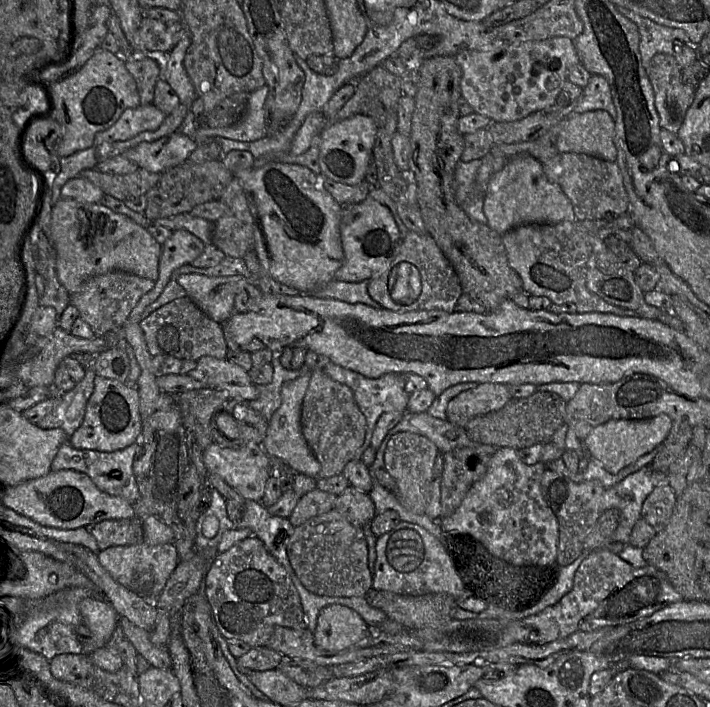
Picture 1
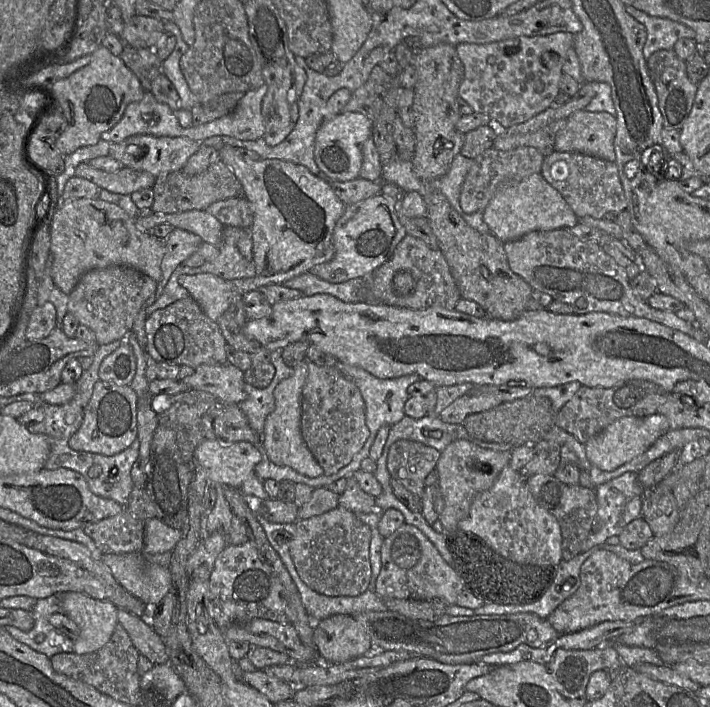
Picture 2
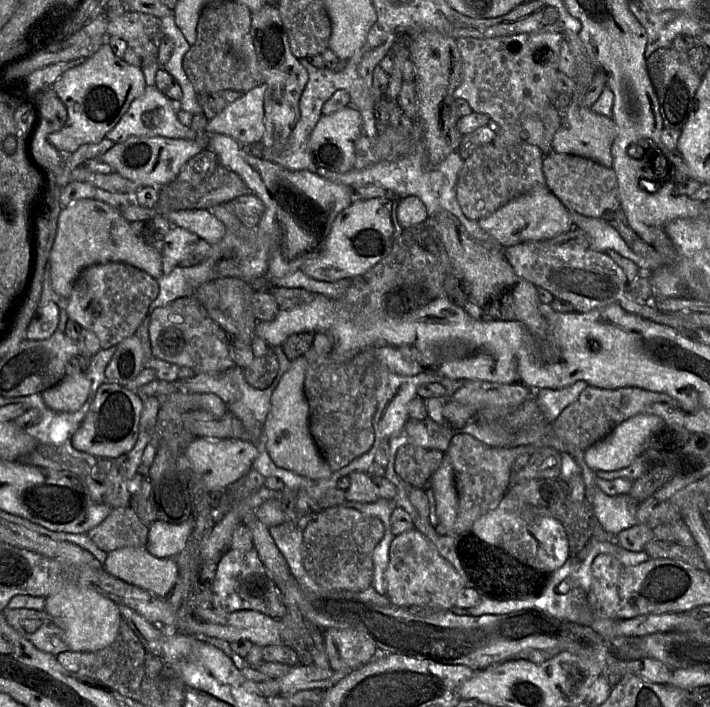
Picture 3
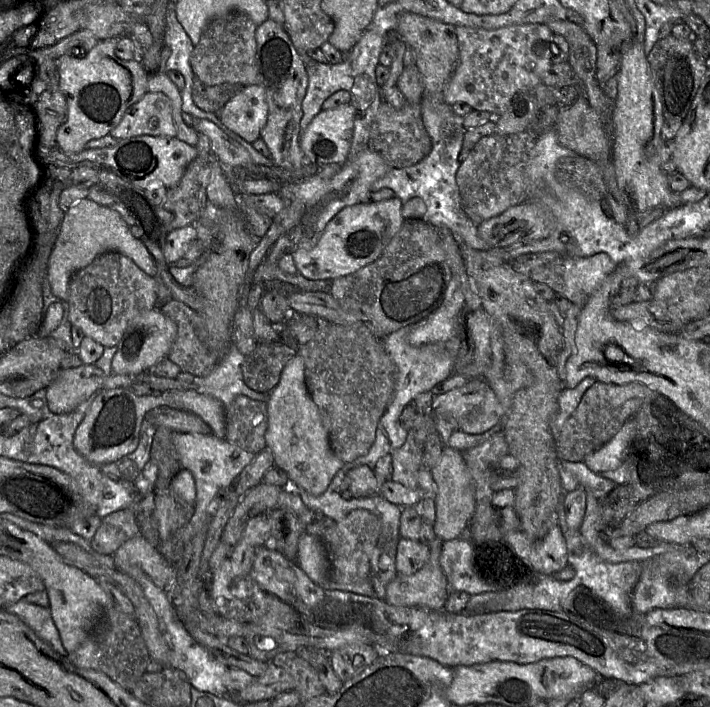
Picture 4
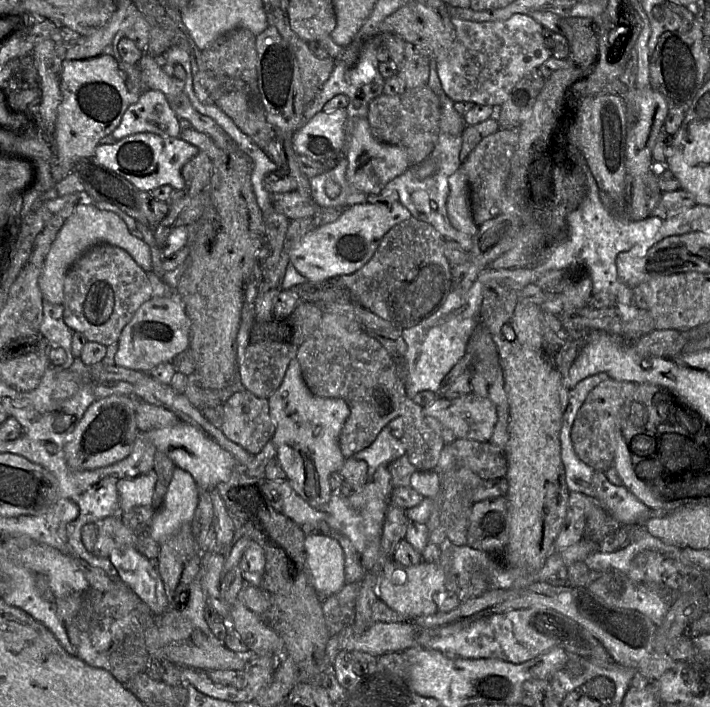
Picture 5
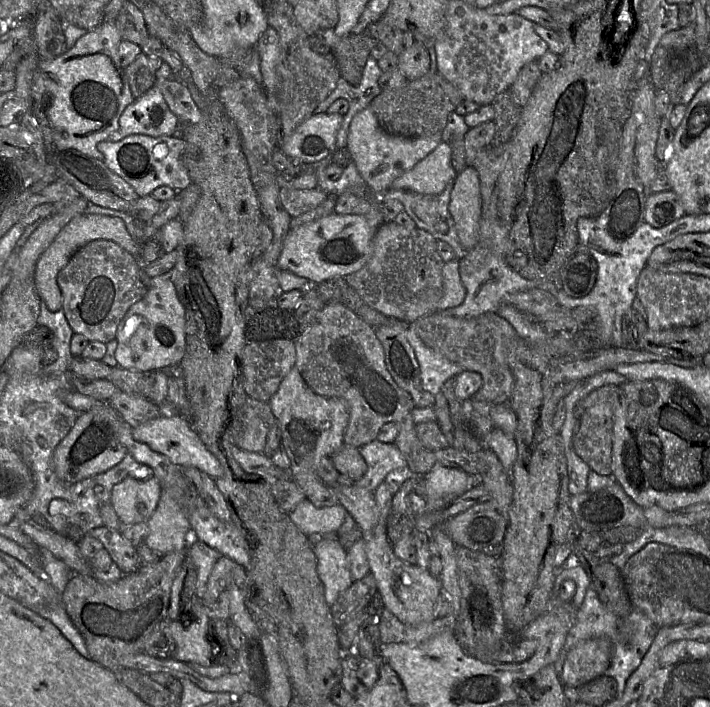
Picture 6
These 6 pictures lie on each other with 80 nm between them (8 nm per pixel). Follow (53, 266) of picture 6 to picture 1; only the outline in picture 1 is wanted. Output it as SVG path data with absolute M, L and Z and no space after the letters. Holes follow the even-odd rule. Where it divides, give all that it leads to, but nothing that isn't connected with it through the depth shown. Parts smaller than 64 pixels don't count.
M62 198L52 209L51 234L58 277L70 294L80 291L90 278L115 270L158 279L162 245L147 228L101 203Z

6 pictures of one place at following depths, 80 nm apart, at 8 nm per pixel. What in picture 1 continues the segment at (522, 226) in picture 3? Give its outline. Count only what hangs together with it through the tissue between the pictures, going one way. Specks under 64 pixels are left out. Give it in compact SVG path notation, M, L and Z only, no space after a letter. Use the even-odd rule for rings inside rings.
M530 155L512 158L491 178L483 197L483 212L486 224L500 235L526 224L578 221L570 199L558 184L547 178L542 163Z

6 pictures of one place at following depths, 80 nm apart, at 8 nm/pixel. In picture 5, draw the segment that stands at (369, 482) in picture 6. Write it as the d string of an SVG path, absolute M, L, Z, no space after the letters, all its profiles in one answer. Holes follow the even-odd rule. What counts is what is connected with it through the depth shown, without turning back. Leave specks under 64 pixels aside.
M387 425L379 432L377 438L369 447L355 453L352 457L364 460L368 464L368 482L373 482L374 473L380 465L389 465L404 454L403 442L391 434Z

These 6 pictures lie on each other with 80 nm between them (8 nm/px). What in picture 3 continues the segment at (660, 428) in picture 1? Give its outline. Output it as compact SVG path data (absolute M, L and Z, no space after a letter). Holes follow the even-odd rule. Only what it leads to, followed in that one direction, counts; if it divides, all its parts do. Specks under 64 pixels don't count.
M637 414L621 422L607 437L584 450L584 461L593 471L615 471L641 455L651 434L666 425L653 414Z

